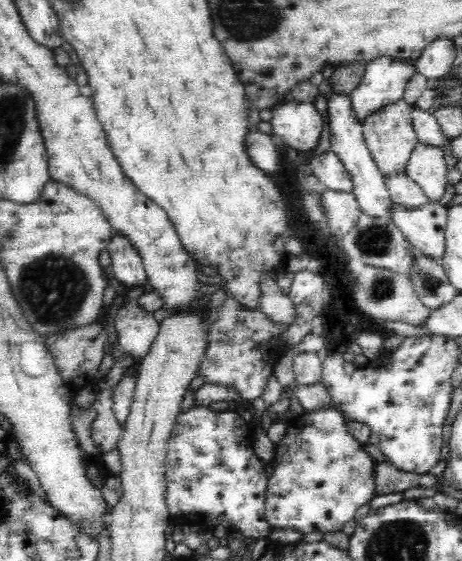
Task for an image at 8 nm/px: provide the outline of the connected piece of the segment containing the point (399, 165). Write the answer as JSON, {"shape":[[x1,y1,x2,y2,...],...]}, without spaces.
{"shape":[[403,101,389,103,363,122,363,138,383,178,406,172,406,162,418,140,411,122,412,106]]}

